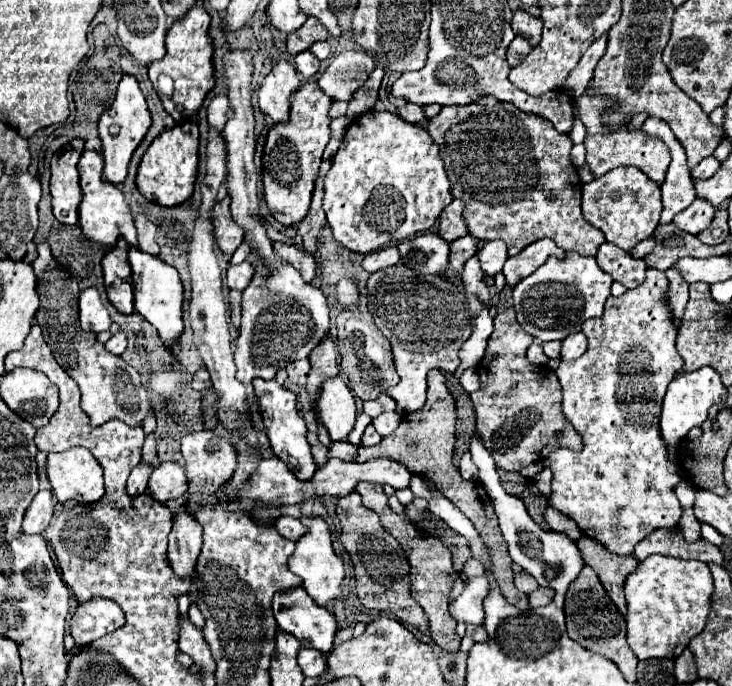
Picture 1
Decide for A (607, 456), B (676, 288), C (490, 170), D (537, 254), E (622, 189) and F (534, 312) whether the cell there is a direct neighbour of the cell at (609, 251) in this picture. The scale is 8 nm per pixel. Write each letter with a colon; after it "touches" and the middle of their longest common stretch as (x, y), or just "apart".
A: touches (642, 283)
B: apart
C: touches (598, 248)
D: apart
E: touches (617, 246)
F: touches (602, 269)

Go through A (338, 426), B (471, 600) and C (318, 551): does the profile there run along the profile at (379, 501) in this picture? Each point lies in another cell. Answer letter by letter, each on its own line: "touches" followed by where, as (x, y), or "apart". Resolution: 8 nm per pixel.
A: apart
B: touches (451, 614)
C: apart

